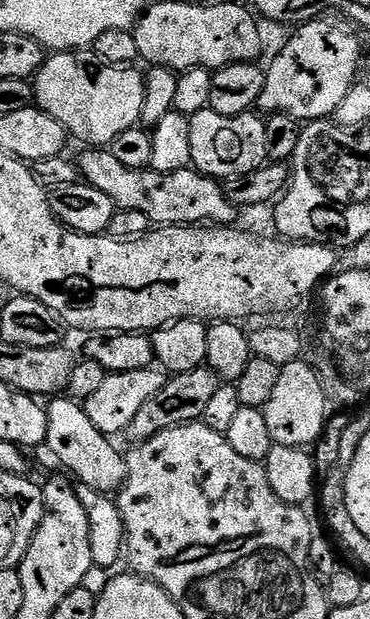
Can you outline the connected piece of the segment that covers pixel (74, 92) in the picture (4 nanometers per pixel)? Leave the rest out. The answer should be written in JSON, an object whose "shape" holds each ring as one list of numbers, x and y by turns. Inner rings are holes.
{"shape":[[90,49,59,51,51,54,34,76,34,101,41,111,56,117,73,138,75,135,86,145,102,149,116,141,124,129,141,124,146,80,141,70,134,70,138,69,102,63]]}

